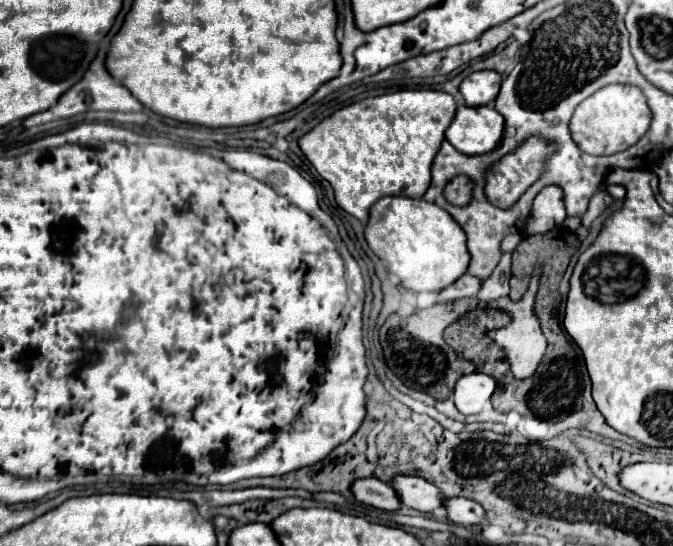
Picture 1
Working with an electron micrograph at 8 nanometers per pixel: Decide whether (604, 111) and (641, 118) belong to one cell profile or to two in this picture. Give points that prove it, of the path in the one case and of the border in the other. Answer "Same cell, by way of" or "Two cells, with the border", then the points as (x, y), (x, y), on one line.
Same cell, by way of (623, 120)

